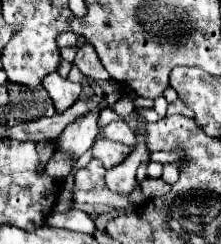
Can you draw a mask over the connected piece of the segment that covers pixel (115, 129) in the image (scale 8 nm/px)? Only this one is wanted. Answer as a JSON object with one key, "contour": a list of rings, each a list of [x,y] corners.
{"contour":[[[111,121],[103,129],[103,135],[109,137],[109,139],[113,139],[113,141],[125,143],[127,147],[133,147],[135,145],[135,133],[129,129],[129,125],[125,121]]]}

